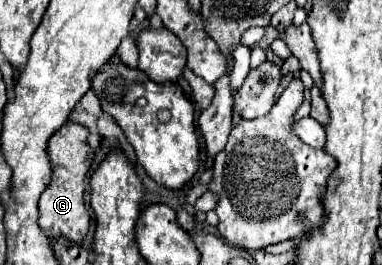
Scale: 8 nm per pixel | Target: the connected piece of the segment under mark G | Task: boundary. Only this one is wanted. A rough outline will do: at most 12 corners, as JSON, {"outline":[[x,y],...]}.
{"outline":[[69,121],[49,139],[53,173],[39,199],[49,239],[81,243],[89,131]]}

